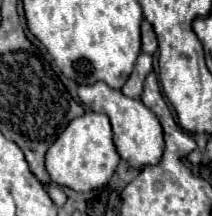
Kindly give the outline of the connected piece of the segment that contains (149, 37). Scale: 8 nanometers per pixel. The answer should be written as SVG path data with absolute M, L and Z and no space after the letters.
M142 22L142 52L146 54L154 54L158 50L158 42L156 42L156 34L150 26L150 22Z

